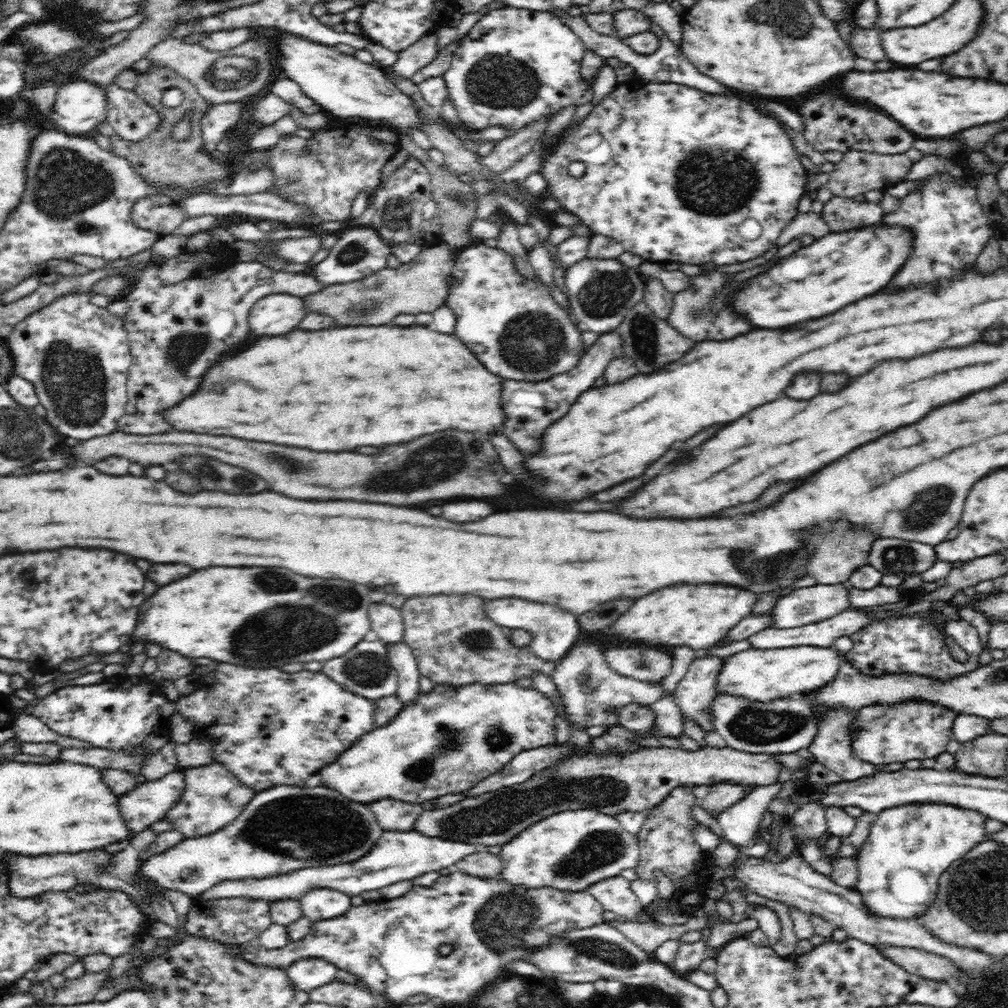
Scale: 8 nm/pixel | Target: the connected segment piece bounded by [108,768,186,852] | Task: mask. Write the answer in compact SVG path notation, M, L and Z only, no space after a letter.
M184 768L178 771L170 772L166 774L161 779L155 781L148 781L147 783L142 783L136 790L120 796L120 802L118 802L118 807L122 811L122 816L124 816L124 822L127 824L128 832L130 832L130 838L128 840L121 840L116 842L116 846L108 846L110 850L114 852L120 852L137 834L142 832L152 826L155 822L165 818L165 814L168 813L170 808L174 808L180 800L182 800L182 794L186 792L186 773L184 773Z

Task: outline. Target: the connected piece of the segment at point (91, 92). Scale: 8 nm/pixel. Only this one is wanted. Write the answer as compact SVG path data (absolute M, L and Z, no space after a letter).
M68 80L60 84L60 90L56 92L55 111L48 118L40 116L41 121L51 120L55 129L66 135L84 136L97 132L98 126L107 122L108 119L108 91L105 86L84 80Z

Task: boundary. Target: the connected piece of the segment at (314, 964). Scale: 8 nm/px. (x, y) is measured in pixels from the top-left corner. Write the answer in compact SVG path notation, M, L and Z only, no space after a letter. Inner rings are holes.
M302 958L292 962L284 971L290 982L310 992L335 980L338 968L321 958Z

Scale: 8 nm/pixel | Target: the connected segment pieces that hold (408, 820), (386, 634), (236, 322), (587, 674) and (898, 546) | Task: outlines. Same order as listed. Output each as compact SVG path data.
M376 799L368 808L374 813L380 828L385 831L412 831L416 819L423 811L420 804L397 801L396 799Z
M371 602L369 606L371 629L384 644L402 641L404 620L400 610L386 602Z
M239 260L232 261L220 276L186 278L176 286L164 286L152 268L144 269L133 282L133 289L123 298L131 306L129 315L122 319L131 348L131 366L125 413L117 422L117 430L134 435L172 430L162 418L163 410L195 391L202 374L214 360L252 336L248 316L261 298L271 294L306 298L328 288L312 272L274 272L257 262Z
M589 634L562 660L559 668L552 674L552 680L559 688L564 721L572 729L587 731L594 726L614 727L620 723L620 710L628 704L649 706L663 695L661 686L616 673L606 661L600 646L594 645Z
M882 538L871 544L868 562L884 576L894 574L907 579L928 570L935 563L935 552L927 544Z

